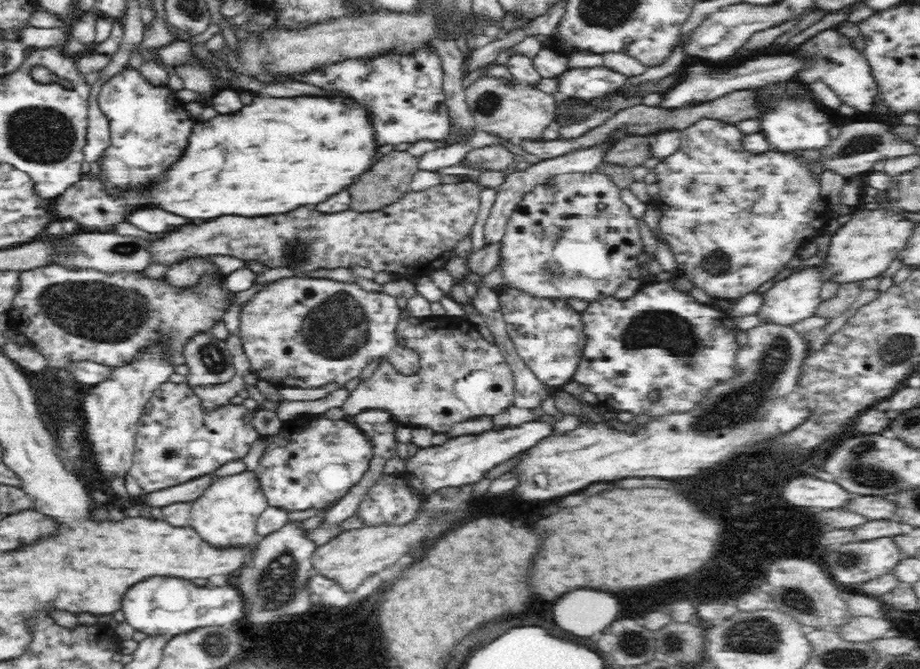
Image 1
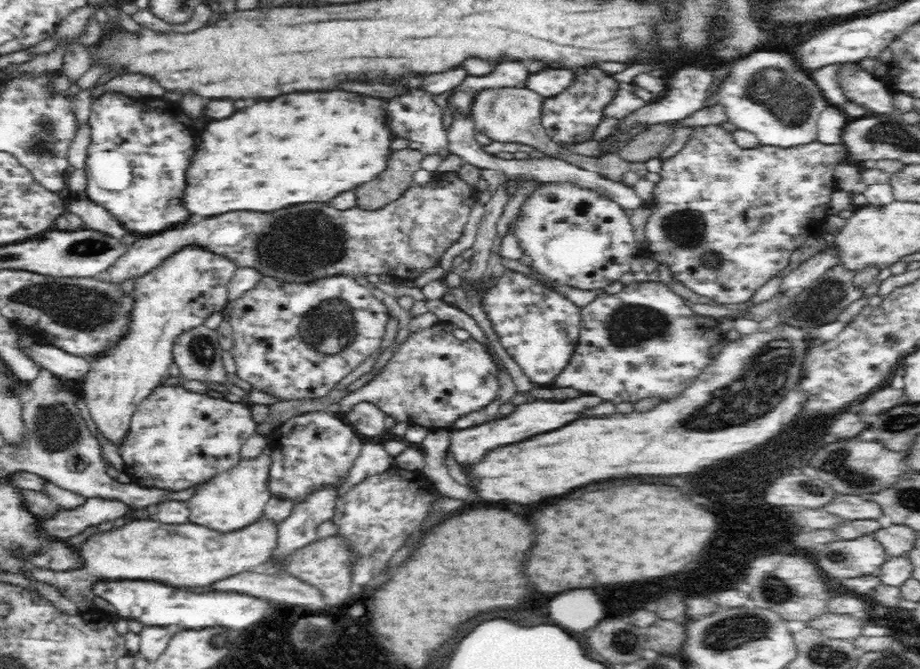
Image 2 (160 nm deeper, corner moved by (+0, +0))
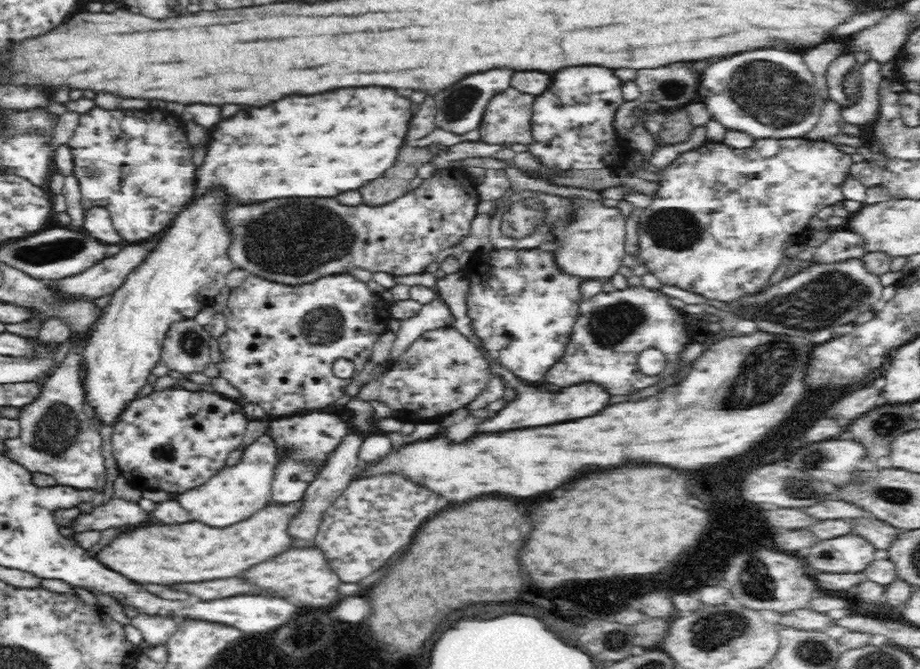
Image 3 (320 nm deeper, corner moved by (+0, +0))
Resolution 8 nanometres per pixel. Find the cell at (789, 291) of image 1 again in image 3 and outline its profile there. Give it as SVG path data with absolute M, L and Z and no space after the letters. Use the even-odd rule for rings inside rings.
M845 227L834 229L828 240L814 248L810 264L830 265L851 259L862 259L865 256L861 247L861 238Z

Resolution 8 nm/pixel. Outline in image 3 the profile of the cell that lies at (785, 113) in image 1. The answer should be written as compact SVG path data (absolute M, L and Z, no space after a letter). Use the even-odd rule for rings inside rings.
M750 50L730 58L722 58L720 62L706 68L706 74L700 82L698 94L711 114L711 118L721 123L727 130L744 131L756 141L764 138L798 138L804 137L816 124L823 106L816 87L814 73L808 70L804 58L796 52L786 50Z

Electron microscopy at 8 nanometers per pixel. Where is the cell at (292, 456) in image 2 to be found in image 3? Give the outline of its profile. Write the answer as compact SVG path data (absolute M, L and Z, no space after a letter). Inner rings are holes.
M303 412L270 420L266 434L272 437L278 450L278 464L284 458L296 460L304 466L315 466L319 471L328 464L328 458L340 447L350 432L346 418L332 413Z

